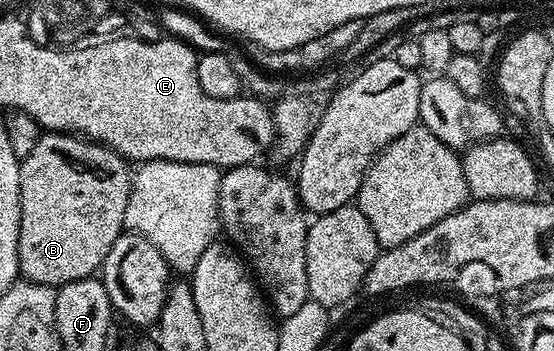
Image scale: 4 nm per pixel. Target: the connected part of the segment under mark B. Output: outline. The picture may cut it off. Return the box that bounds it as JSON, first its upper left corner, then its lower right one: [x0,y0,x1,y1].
[20,132,132,286]

